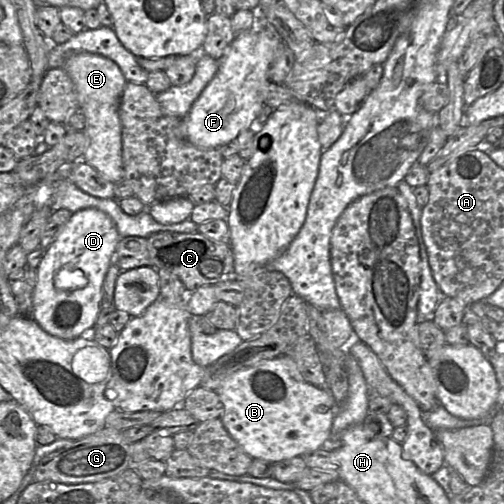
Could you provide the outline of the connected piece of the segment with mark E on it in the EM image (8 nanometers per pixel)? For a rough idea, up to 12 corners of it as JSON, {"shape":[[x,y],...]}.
{"shape":[[73,53],[62,68],[86,118],[82,160],[124,178],[119,106],[113,60]]}

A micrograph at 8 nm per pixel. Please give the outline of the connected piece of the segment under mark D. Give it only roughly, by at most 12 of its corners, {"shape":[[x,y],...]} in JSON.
{"shape":[[72,214],[37,267],[31,317],[75,339],[94,327],[120,239]]}

